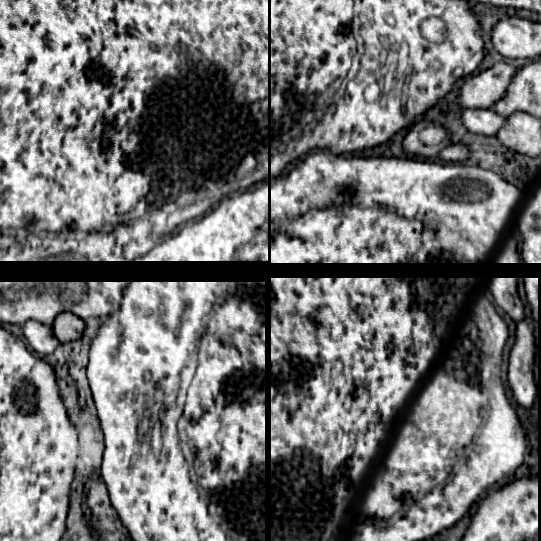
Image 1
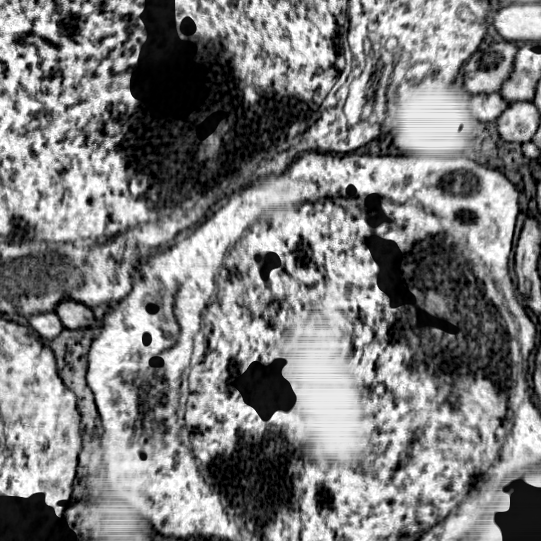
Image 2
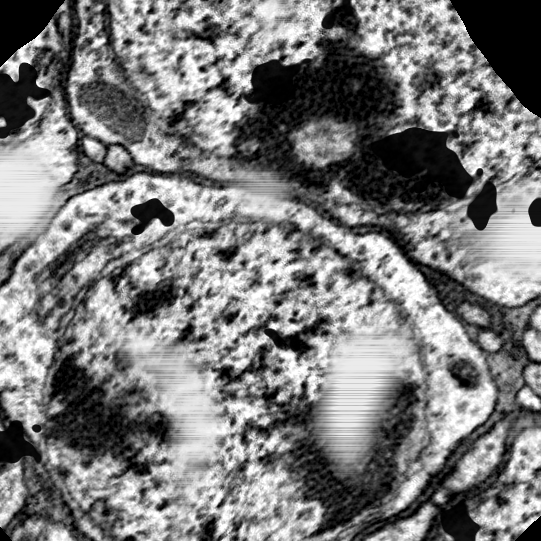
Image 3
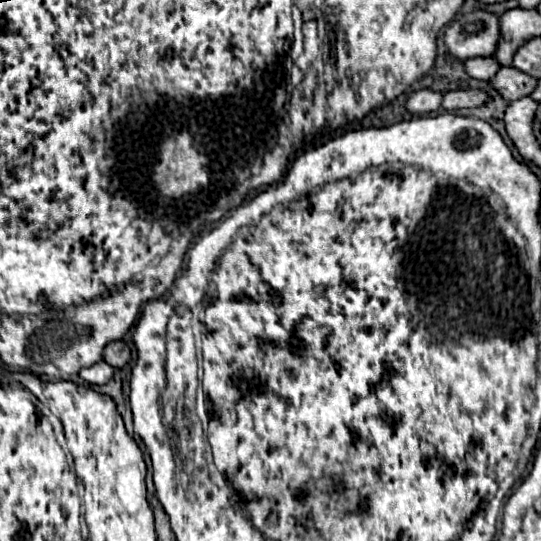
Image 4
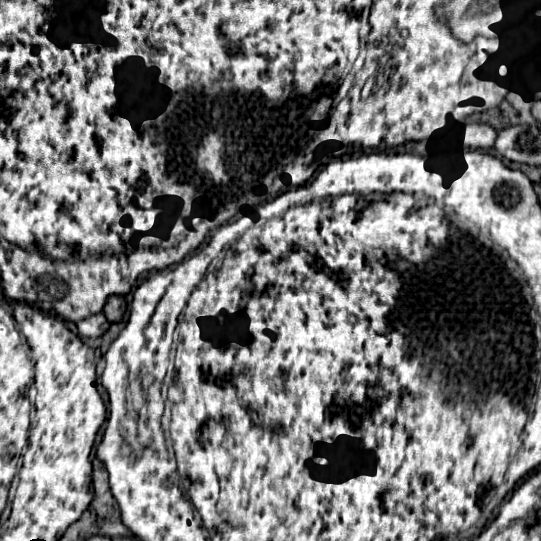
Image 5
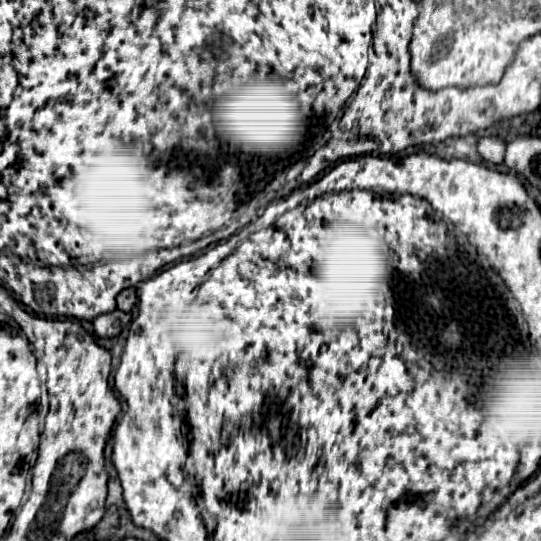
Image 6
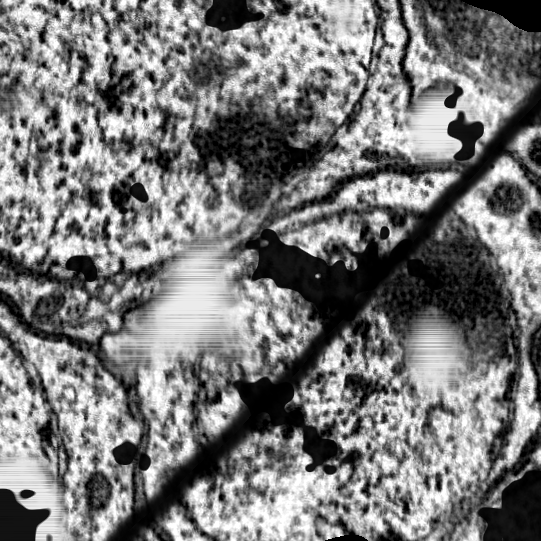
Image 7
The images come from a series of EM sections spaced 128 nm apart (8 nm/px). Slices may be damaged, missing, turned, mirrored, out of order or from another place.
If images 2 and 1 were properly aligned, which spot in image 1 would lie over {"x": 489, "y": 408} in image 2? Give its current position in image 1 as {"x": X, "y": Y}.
{"x": 472, "y": 405}

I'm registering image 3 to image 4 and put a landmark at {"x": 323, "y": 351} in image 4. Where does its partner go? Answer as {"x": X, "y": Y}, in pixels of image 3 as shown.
{"x": 217, "y": 352}

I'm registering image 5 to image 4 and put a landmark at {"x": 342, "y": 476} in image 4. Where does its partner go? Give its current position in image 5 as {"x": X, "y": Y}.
{"x": 289, "y": 491}

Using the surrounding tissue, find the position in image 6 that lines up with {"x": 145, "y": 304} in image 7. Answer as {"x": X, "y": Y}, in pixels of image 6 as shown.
{"x": 139, "y": 284}

